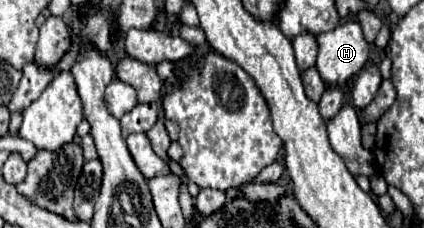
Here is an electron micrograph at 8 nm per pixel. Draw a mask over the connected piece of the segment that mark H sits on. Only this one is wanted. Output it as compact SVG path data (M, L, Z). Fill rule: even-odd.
M347 21L337 29L317 35L317 71L329 87L353 81L369 61L369 45L359 23Z

